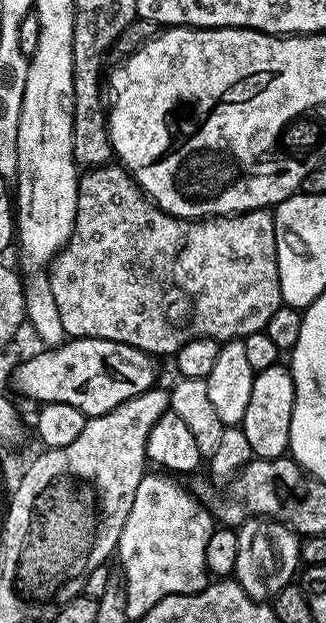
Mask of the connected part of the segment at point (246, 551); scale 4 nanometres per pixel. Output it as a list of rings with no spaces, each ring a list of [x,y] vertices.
[[[262,517],[245,520],[239,524],[237,530],[237,565],[233,576],[235,582],[241,585],[241,589],[245,589],[245,593],[249,593],[249,597],[264,601],[274,600],[275,595],[285,589],[285,585],[293,582],[300,570],[300,536],[285,523]]]

